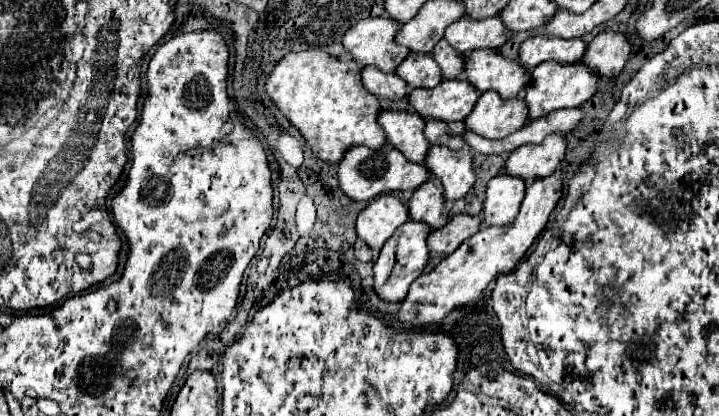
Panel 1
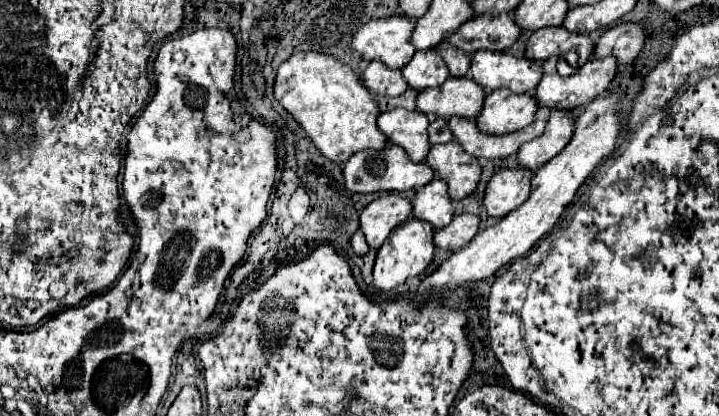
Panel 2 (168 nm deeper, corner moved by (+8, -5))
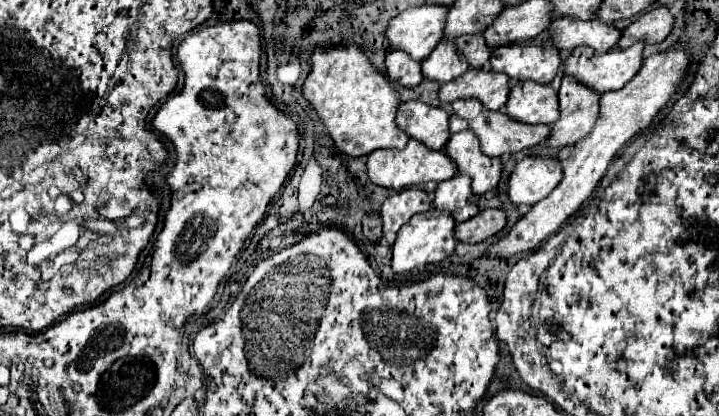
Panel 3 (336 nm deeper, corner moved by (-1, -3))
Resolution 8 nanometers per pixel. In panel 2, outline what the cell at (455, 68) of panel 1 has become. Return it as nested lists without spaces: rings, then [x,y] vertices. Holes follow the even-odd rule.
[[[442,41],[436,49],[442,55],[442,59],[446,61],[452,77],[462,77],[462,75],[468,73],[468,69],[470,69],[470,55],[466,55],[458,47],[450,45],[450,41]]]

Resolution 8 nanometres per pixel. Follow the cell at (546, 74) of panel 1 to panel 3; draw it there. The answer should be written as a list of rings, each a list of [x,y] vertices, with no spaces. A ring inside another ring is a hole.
[[[635,43],[627,49],[611,49],[605,55],[571,55],[563,61],[563,71],[585,83],[589,89],[603,95],[611,89],[621,89],[641,67],[643,43]]]

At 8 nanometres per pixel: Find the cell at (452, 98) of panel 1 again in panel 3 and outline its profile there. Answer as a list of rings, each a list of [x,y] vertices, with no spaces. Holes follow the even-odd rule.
[[[469,69],[459,79],[453,79],[439,89],[441,103],[453,103],[457,99],[477,99],[485,109],[501,109],[507,103],[509,79],[507,75],[495,75],[495,71]]]

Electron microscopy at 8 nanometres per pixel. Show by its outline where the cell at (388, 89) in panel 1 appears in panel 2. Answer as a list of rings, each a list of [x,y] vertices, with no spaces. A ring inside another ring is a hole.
[[[372,61],[366,71],[364,71],[364,83],[370,93],[374,95],[384,95],[384,97],[398,97],[402,95],[408,85],[406,79],[402,77],[400,71],[386,69],[386,65]]]

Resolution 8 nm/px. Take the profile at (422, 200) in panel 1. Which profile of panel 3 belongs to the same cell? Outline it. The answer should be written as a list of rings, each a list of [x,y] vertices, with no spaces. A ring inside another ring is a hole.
[[[455,173],[455,177],[439,183],[433,193],[433,207],[451,213],[457,223],[475,217],[479,209],[473,201],[471,179],[467,179],[467,175]]]

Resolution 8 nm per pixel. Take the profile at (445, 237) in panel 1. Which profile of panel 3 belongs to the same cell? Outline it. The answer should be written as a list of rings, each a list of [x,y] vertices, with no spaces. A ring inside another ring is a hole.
[[[485,209],[479,215],[455,225],[455,239],[461,243],[481,243],[505,225],[505,213],[501,209]]]

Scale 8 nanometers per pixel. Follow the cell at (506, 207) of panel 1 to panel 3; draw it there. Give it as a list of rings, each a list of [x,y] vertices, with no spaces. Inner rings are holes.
[[[553,157],[521,159],[507,181],[507,195],[513,205],[535,205],[547,197],[563,177],[559,161]]]

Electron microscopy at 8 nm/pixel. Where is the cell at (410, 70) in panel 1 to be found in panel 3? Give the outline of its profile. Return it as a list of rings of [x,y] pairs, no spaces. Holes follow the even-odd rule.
[[[443,39],[425,61],[421,61],[423,77],[439,81],[441,85],[461,77],[467,71],[467,67],[469,67],[467,59],[463,59],[463,55],[459,55],[455,43],[447,41],[447,39]]]

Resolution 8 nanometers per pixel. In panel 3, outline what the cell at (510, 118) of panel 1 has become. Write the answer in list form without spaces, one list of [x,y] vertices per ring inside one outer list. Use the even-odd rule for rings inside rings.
[[[515,83],[509,91],[505,113],[521,123],[555,123],[559,117],[557,93],[549,85]]]

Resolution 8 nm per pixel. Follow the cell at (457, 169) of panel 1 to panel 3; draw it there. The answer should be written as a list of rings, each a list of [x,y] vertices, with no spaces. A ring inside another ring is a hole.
[[[461,131],[449,137],[445,145],[445,153],[457,165],[457,171],[471,177],[473,193],[481,195],[493,187],[497,187],[501,177],[501,161],[499,157],[487,157],[479,149],[479,139],[473,131]]]

